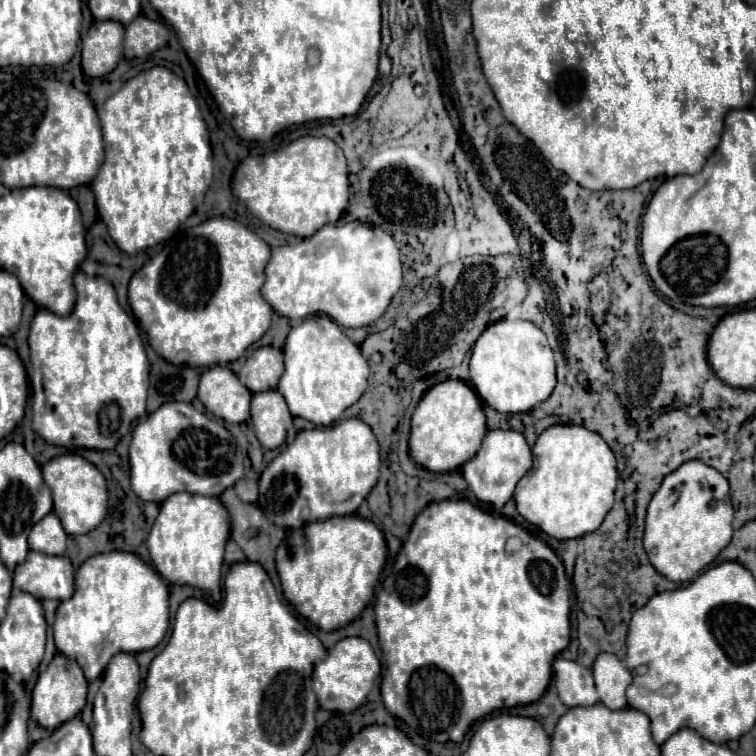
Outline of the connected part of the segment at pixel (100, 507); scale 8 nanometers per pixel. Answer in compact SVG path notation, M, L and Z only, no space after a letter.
M65 453L43 465L43 479L53 493L53 511L69 535L83 535L95 529L107 513L107 483L101 471L75 453Z

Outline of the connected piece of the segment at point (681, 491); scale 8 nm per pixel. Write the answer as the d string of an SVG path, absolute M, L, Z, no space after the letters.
M685 461L669 473L647 507L645 519L645 551L653 567L675 583L691 581L703 571L733 535L733 507L729 483L703 461Z

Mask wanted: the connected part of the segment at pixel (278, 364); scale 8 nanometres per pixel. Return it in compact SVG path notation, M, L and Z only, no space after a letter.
M259 347L255 349L243 369L239 371L239 381L247 385L253 393L277 389L279 377L283 375L283 353L275 347Z

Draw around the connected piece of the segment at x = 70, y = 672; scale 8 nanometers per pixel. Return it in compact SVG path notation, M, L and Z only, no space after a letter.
M57 653L49 667L37 677L35 689L33 689L33 699L31 699L31 715L37 719L37 723L49 731L57 729L61 723L77 717L81 709L85 707L87 701L87 679L77 665L75 659Z

